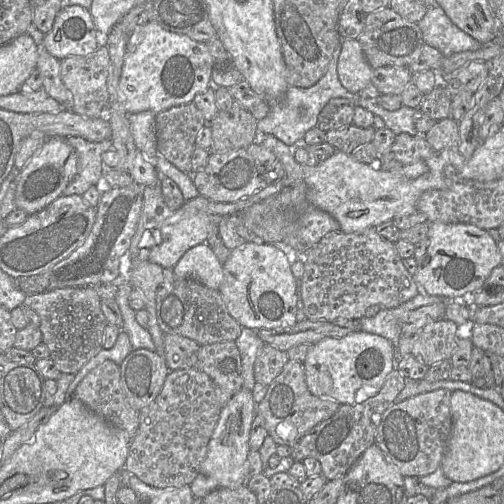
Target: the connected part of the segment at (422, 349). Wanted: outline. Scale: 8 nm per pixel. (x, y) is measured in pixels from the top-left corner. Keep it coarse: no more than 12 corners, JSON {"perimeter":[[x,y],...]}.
{"perimeter":[[427,324],[413,336],[411,355],[427,367],[449,360],[457,328]]}

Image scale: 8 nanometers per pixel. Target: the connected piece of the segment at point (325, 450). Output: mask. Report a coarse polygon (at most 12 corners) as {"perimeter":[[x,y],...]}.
{"perimeter":[[392,370],[378,394],[340,405],[292,447],[326,481],[344,477],[374,443],[406,379]]}

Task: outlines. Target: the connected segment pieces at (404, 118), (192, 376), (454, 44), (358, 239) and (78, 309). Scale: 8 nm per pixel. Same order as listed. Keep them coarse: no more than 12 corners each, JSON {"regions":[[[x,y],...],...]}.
{"regions":[[[348,92],[348,99],[382,118],[396,135],[425,138],[415,128],[417,108],[401,106],[389,111]],[[169,371],[123,470],[190,485],[221,409],[206,373]],[[438,4],[417,24],[424,43],[444,57],[482,43],[458,28]],[[375,227],[306,253],[312,321],[361,319],[419,294]],[[95,287],[28,294],[61,373],[103,349],[108,323]]]}

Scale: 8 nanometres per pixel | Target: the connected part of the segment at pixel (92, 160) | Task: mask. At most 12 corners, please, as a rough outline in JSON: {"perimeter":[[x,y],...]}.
{"perimeter":[[69,136],[78,170],[62,195],[83,195],[105,185],[102,154],[111,140],[91,142]]}

